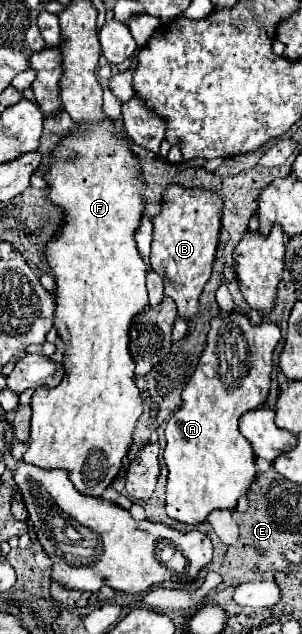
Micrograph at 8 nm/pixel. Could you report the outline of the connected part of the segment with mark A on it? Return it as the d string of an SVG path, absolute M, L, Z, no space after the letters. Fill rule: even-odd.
M231 313L229 317L219 315L211 321L211 331L207 335L207 349L199 359L195 373L191 375L185 391L183 405L169 419L165 427L167 445L165 445L165 465L169 469L167 479L167 497L165 511L171 519L183 525L199 525L207 521L209 513L215 509L235 509L237 501L247 495L251 483L255 481L255 453L247 439L239 433L239 417L251 409L257 409L265 403L271 387L273 371L273 351L281 339L279 327L263 321L253 327L249 319L241 313Z

